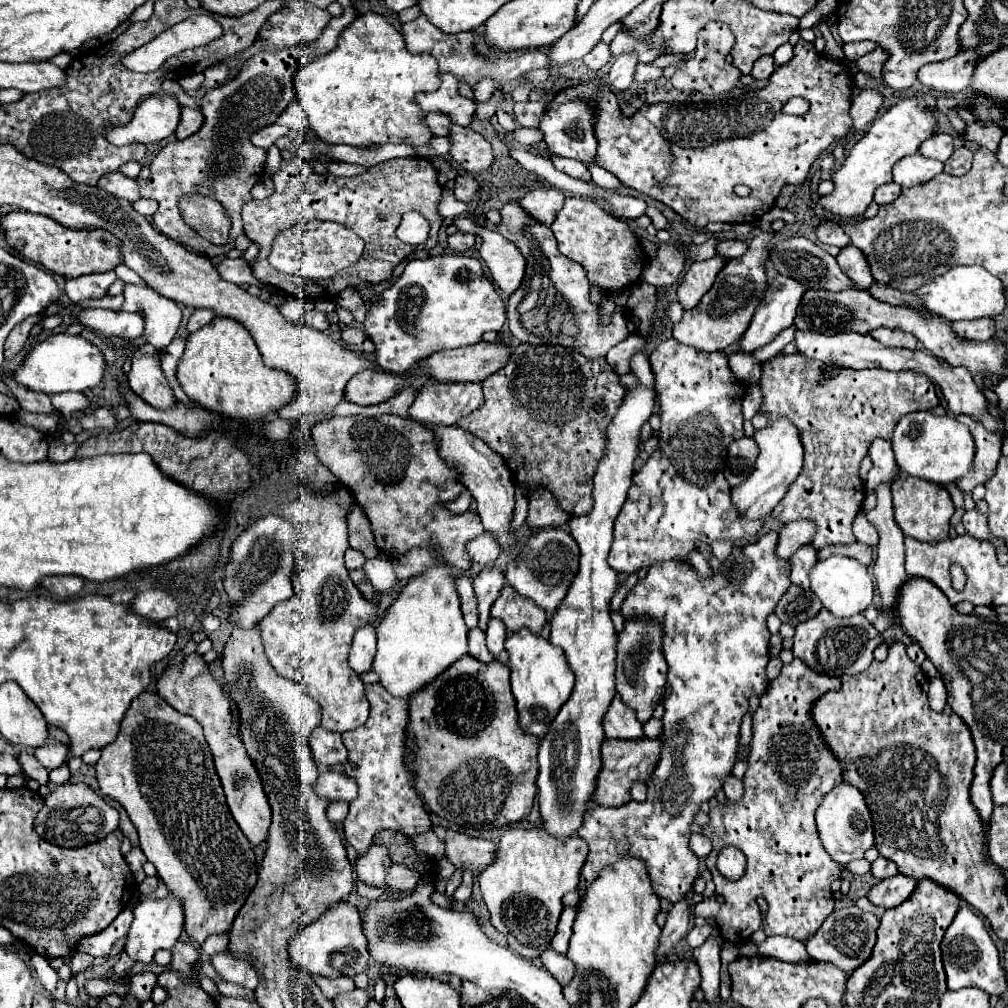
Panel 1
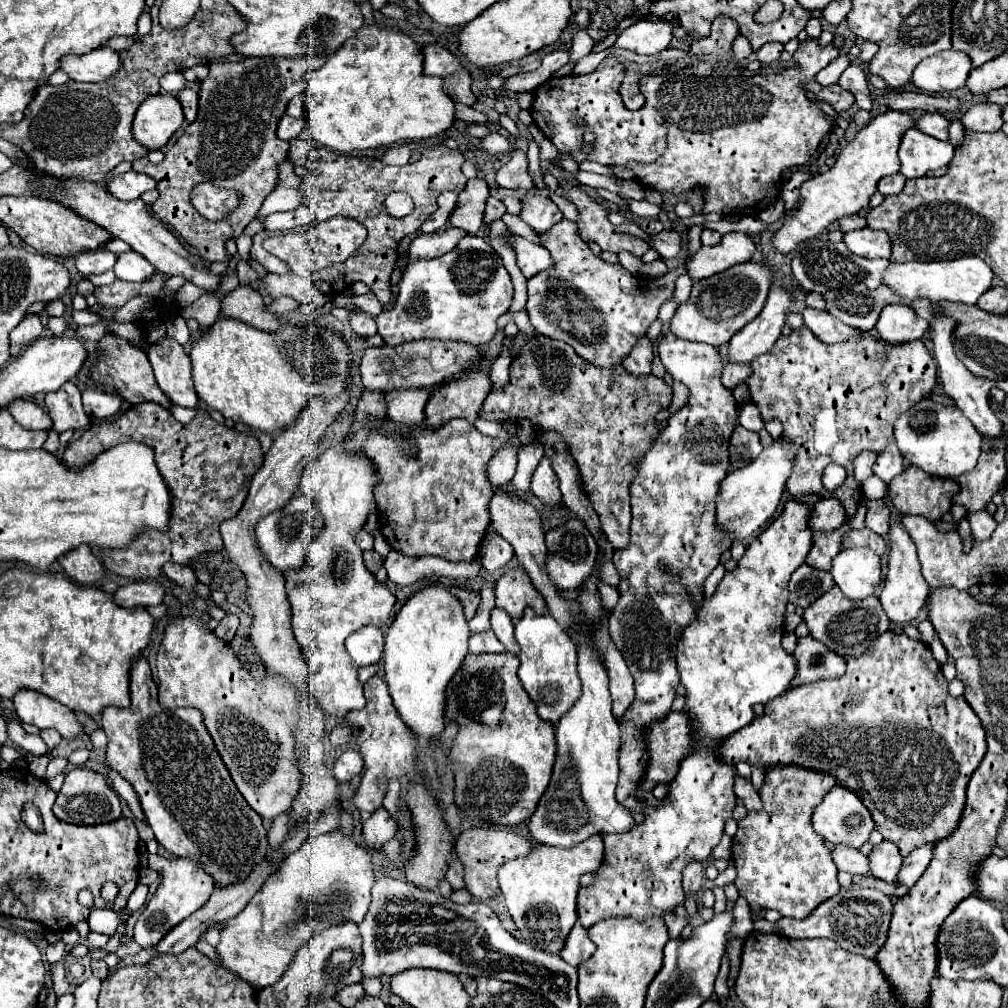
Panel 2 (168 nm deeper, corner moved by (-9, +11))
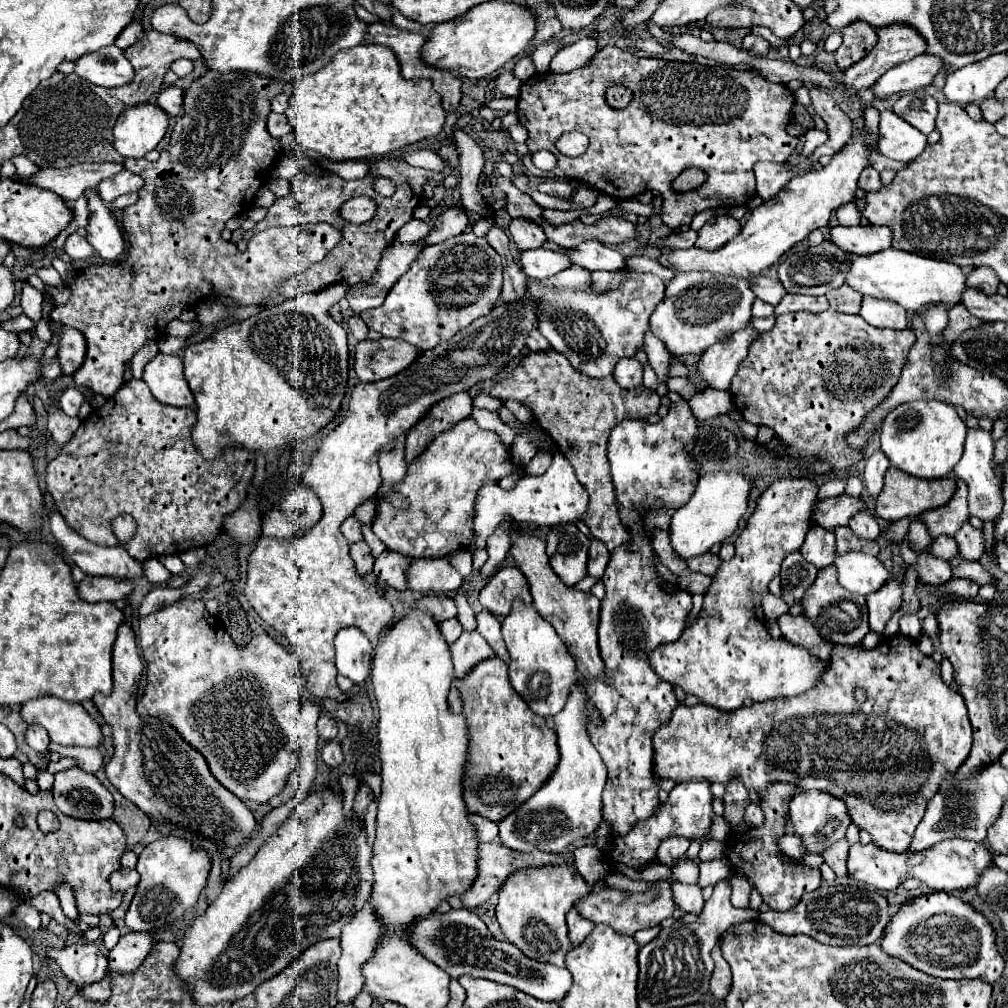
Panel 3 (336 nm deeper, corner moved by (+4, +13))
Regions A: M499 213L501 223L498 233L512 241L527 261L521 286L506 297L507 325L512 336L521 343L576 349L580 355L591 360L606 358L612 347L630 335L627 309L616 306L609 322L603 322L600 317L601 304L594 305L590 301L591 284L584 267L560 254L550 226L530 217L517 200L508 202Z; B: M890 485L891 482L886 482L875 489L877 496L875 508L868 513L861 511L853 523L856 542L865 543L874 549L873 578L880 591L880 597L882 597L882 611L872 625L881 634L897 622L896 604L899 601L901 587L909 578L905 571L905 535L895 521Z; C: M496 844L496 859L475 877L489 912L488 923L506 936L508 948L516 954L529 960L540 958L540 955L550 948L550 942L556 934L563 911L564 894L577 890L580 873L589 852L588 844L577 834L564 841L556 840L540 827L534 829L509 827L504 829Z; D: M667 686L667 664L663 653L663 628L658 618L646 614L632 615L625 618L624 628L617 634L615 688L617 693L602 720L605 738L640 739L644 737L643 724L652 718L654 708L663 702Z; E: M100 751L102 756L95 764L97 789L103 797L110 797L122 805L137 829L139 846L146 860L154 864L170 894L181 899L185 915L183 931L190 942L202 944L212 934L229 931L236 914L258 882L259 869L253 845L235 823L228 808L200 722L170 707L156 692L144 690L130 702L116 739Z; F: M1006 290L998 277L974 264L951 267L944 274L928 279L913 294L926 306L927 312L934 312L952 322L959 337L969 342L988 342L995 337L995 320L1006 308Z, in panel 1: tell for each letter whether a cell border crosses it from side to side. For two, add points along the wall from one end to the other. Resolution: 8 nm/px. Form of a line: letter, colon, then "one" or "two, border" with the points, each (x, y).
A: one
B: two, border (865, 513), (865, 517), (878, 533), (878, 541), (875, 548)
C: one
D: two, border (617, 691), (621, 700), (633, 710), (635, 716), (643, 723)
E: one
F: two, border (995, 319), (993, 317), (964, 318), (952, 322)

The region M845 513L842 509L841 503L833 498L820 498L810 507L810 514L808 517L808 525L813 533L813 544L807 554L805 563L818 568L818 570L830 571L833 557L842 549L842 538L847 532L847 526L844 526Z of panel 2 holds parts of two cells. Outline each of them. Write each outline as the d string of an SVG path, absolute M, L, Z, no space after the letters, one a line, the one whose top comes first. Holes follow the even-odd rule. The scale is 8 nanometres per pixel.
M820 498L810 507L808 525L812 532L838 530L844 526L845 513L833 498Z
M842 526L838 530L814 532L813 544L805 563L813 568L818 568L818 570L830 571L833 557L842 549L841 541L847 529L847 526Z

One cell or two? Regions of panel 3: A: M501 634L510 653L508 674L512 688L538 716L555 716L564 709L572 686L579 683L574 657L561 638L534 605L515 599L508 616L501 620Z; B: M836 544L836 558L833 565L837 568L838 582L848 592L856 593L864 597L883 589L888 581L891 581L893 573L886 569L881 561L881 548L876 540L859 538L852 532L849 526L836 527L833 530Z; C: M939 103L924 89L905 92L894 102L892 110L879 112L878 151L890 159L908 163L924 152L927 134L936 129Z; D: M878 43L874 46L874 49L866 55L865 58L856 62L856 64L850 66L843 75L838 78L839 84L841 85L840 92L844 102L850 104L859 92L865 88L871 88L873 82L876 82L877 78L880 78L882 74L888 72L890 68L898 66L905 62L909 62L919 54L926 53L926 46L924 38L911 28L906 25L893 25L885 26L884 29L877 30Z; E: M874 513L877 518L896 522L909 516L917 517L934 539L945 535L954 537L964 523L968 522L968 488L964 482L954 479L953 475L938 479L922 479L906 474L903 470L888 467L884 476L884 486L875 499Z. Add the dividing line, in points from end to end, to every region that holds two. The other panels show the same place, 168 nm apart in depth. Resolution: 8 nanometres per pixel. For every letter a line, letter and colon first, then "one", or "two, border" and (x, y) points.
A: one
B: two, border (837, 555), (856, 550), (879, 557)
C: two, border (892, 108), (898, 115), (926, 135)
D: one
E: two, border (957, 480), (953, 494), (947, 502), (939, 507), (928, 509), (917, 517)

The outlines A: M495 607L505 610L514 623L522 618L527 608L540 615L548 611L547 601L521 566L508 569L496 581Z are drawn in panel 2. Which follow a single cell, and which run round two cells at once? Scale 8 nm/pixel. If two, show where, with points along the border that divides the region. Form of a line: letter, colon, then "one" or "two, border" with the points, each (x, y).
A: one

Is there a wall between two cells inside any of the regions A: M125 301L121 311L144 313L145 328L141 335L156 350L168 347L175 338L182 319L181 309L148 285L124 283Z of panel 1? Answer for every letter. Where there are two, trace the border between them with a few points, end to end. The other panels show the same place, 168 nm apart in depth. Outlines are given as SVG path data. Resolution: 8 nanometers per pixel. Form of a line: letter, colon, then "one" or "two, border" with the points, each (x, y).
A: one

